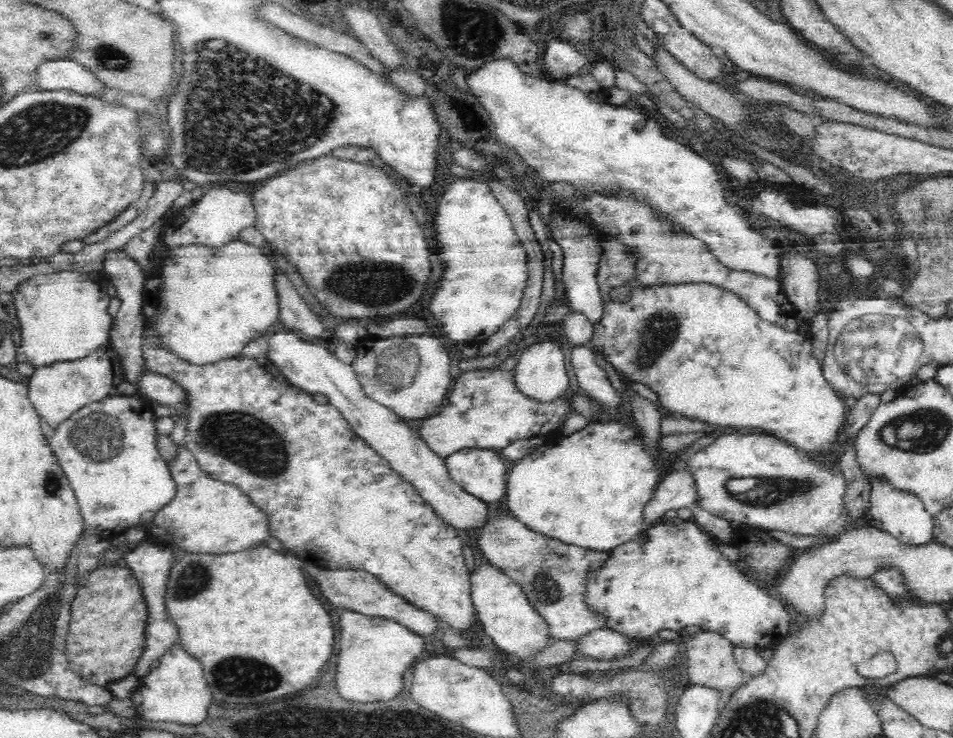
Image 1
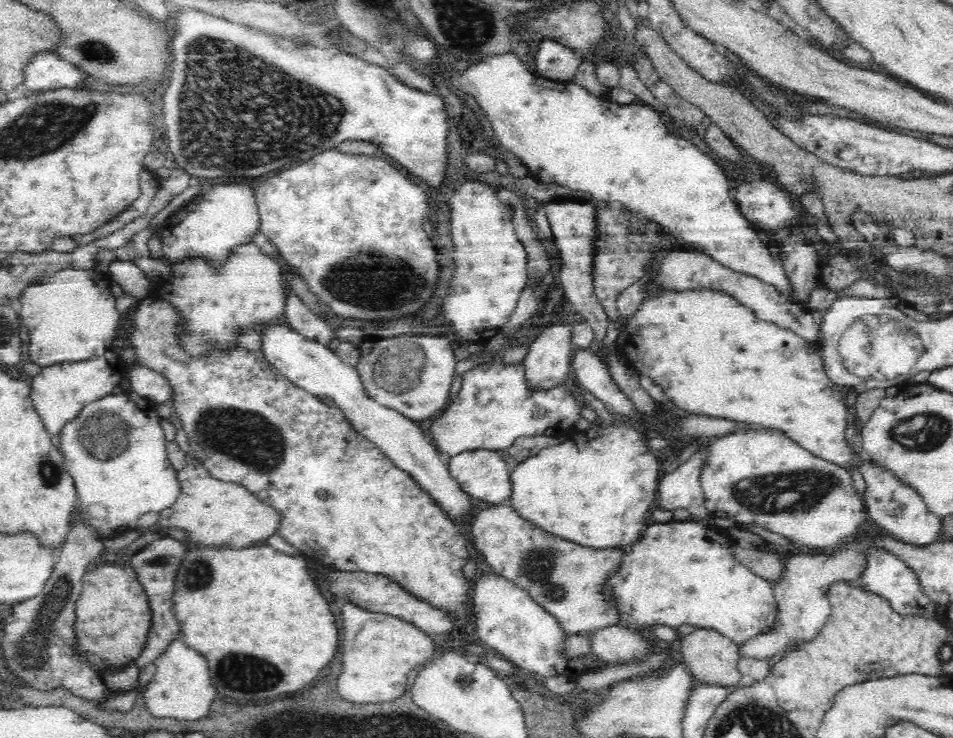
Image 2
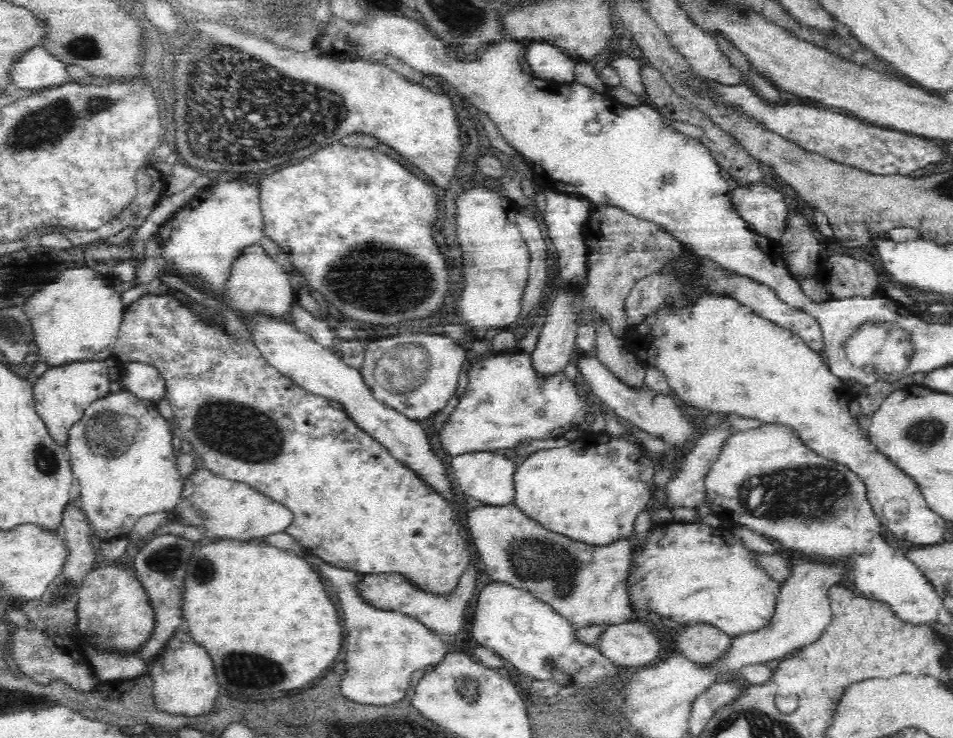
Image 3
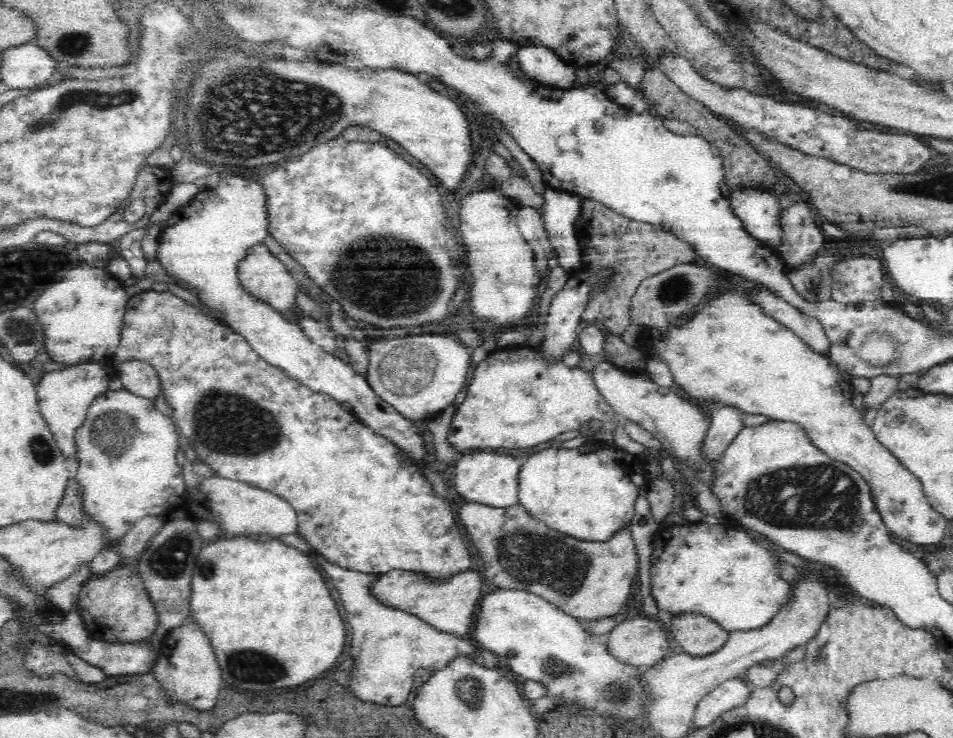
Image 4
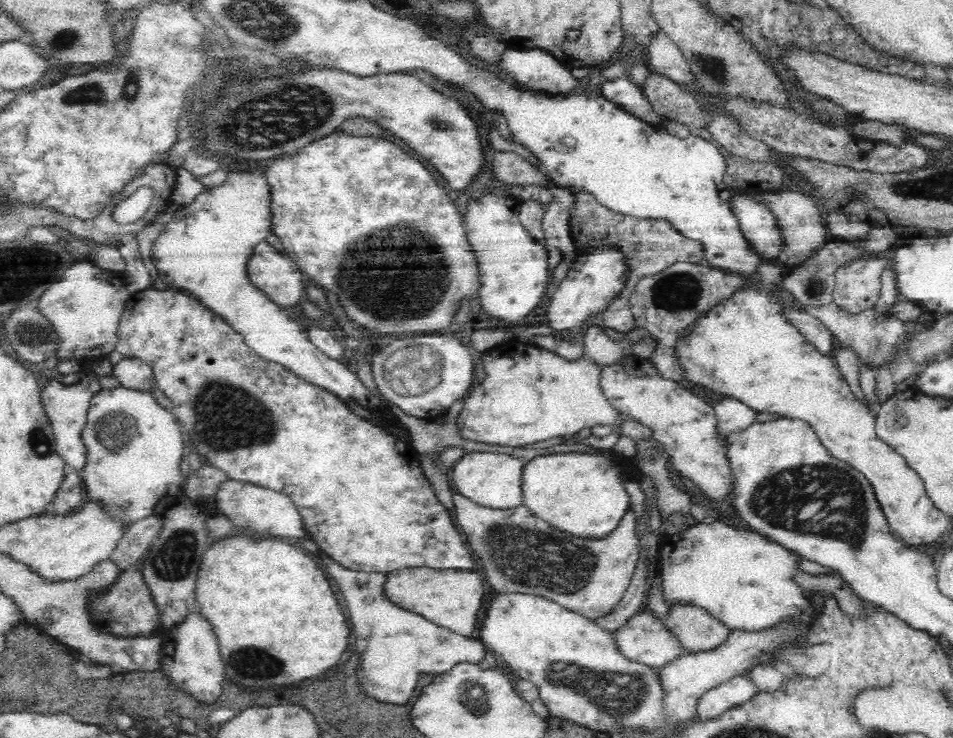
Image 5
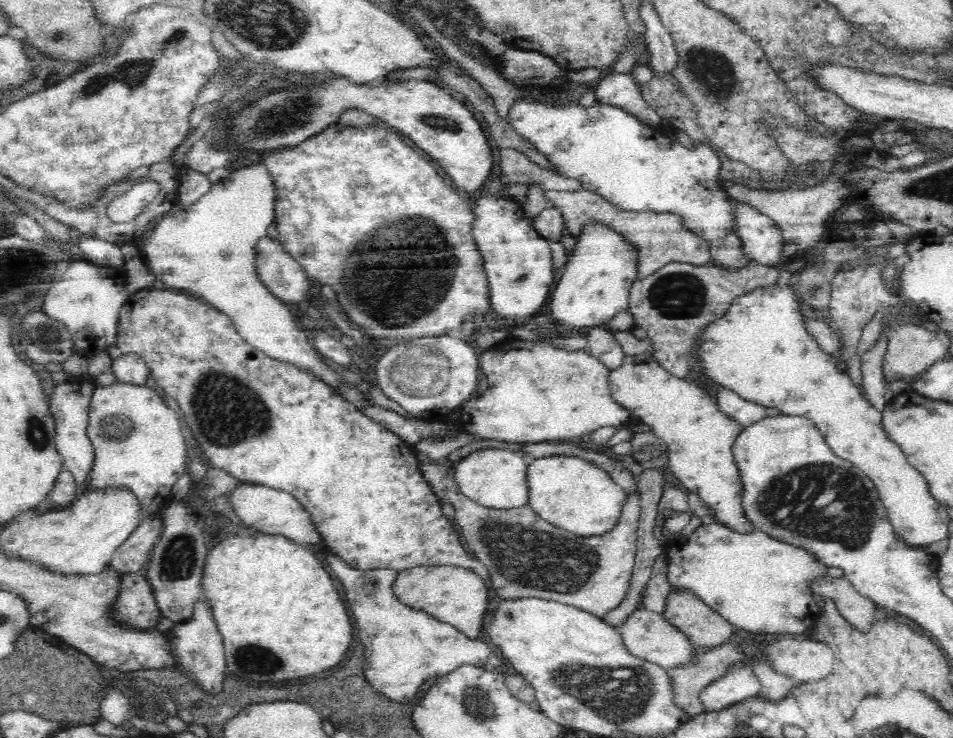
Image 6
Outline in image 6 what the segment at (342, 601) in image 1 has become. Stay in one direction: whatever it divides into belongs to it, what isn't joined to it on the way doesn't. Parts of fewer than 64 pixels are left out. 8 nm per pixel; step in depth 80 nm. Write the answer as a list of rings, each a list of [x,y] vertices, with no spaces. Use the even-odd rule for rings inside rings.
[[[452,565],[407,568],[398,571],[392,591],[408,607],[451,624],[471,639],[478,639],[484,630],[482,620],[488,610],[488,588],[486,581],[470,568]]]

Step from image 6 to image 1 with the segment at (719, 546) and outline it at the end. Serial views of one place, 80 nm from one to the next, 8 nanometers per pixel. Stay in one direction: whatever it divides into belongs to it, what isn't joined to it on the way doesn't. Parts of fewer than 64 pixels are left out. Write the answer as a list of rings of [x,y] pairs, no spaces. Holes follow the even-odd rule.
[[[682,520],[674,521],[663,521],[650,526],[647,531],[642,532],[634,540],[622,544],[618,548],[610,551],[610,558],[606,558],[606,562],[590,572],[586,576],[586,603],[590,609],[596,611],[600,615],[608,617],[606,620],[607,629],[612,629],[618,631],[626,637],[632,640],[633,638],[650,638],[654,634],[658,634],[660,630],[682,630],[686,626],[700,626],[704,631],[714,631],[720,633],[724,638],[727,638],[735,644],[735,646],[740,646],[744,648],[756,648],[762,650],[762,648],[771,648],[774,649],[782,640],[788,637],[792,633],[793,629],[793,615],[790,613],[789,609],[781,603],[781,599],[778,599],[776,595],[770,589],[756,583],[752,577],[746,574],[745,570],[740,564],[734,563],[731,560],[728,560],[720,550],[718,550],[718,539],[714,536],[710,536],[708,532],[705,532],[702,527],[698,526],[698,523]]]

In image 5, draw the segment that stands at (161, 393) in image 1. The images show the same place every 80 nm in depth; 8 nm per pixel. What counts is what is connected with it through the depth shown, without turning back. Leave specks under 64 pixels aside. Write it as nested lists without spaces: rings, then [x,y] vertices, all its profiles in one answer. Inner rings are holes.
[[[123,357],[113,366],[113,376],[118,378],[124,388],[132,388],[140,392],[152,392],[156,388],[153,368],[144,360],[134,357]]]

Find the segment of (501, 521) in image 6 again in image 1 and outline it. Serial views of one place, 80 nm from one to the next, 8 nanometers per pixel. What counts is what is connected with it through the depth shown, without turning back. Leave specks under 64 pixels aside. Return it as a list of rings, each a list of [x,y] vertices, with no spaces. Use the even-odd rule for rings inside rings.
[[[503,508],[489,514],[488,520],[478,530],[478,546],[484,552],[486,560],[517,582],[532,607],[548,621],[550,627],[550,642],[553,640],[580,640],[592,630],[606,626],[608,617],[596,613],[586,603],[586,576],[598,570],[606,558],[610,558],[610,551],[595,551],[582,548],[575,544],[566,544],[558,539],[543,536],[540,532],[532,532],[526,524],[518,520],[510,511]]]

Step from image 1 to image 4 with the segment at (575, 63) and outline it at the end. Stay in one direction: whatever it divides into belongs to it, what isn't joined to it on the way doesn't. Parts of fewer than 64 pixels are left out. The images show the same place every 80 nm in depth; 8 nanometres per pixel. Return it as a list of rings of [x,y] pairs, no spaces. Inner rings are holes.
[[[542,46],[520,48],[512,56],[510,63],[520,76],[538,84],[564,90],[575,87],[576,72],[574,72],[574,68],[568,66],[558,54],[546,46],[544,48]]]

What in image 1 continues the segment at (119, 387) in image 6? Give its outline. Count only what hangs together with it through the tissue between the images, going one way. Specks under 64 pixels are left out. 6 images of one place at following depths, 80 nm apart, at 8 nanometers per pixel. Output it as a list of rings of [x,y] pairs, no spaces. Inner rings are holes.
[[[110,394],[107,398],[87,404],[74,412],[54,428],[52,433],[46,434],[48,445],[58,457],[58,463],[70,487],[74,489],[80,516],[84,522],[96,531],[96,535],[104,539],[113,539],[124,533],[128,528],[141,524],[141,516],[145,512],[158,512],[160,508],[168,506],[176,494],[176,483],[168,468],[168,462],[158,451],[156,445],[156,415],[153,411],[154,404],[146,403],[139,396],[123,396]]]

